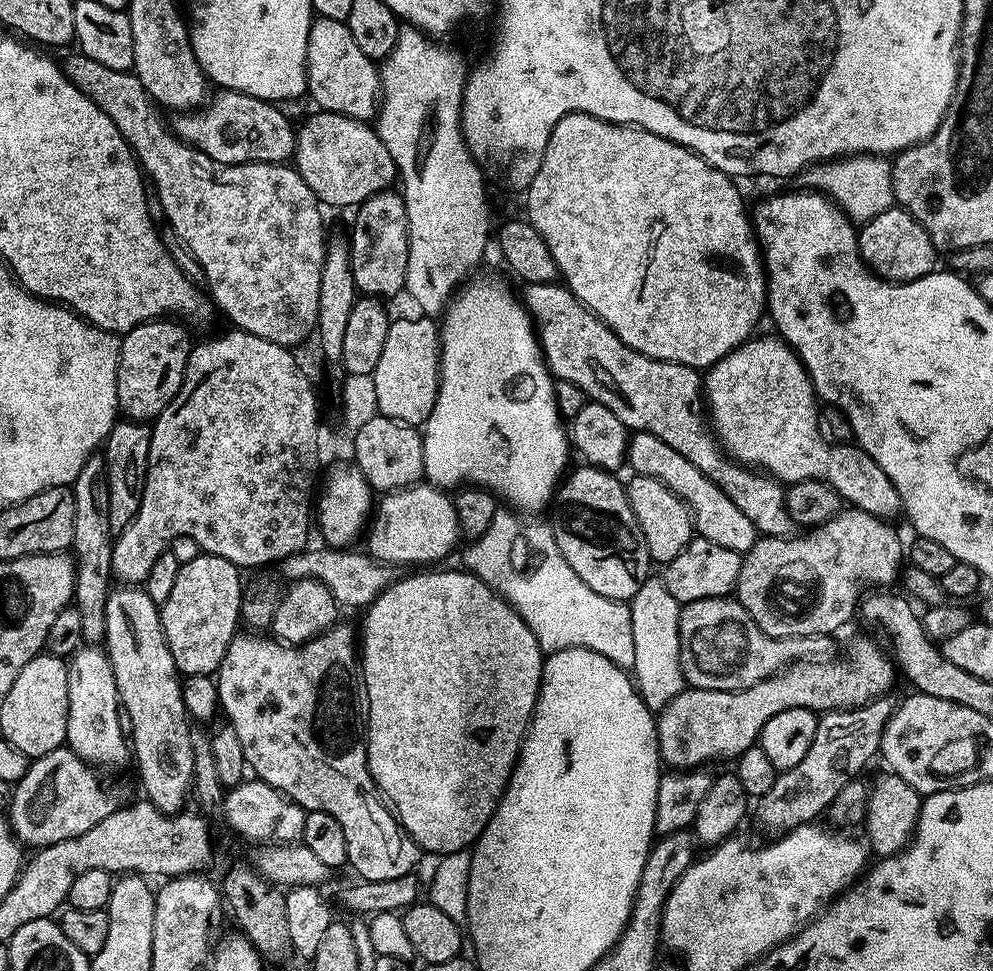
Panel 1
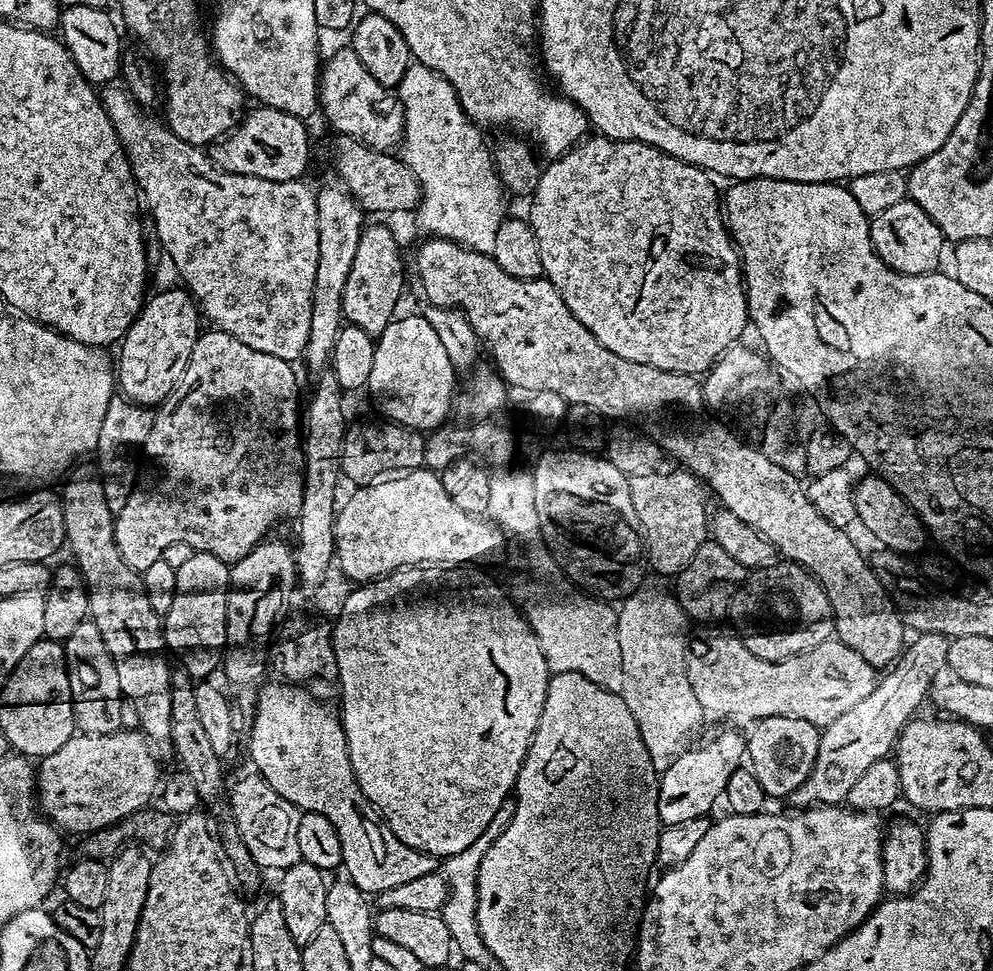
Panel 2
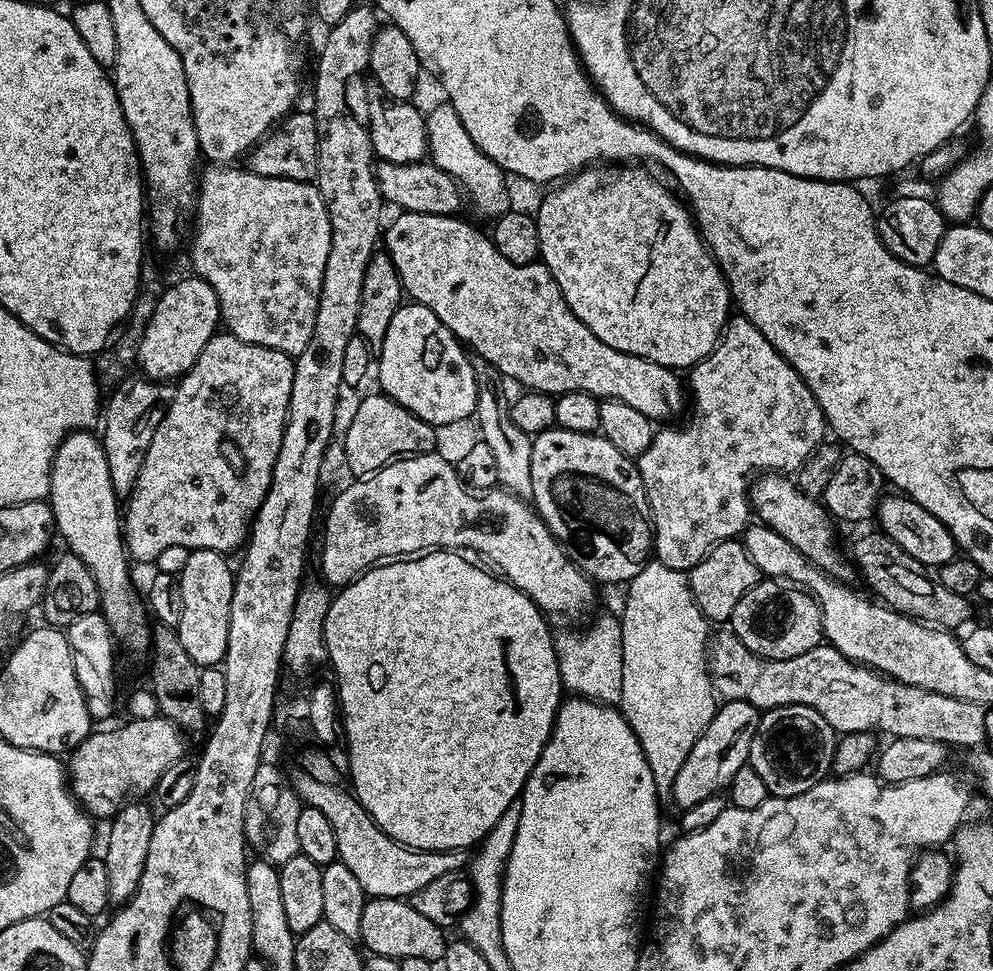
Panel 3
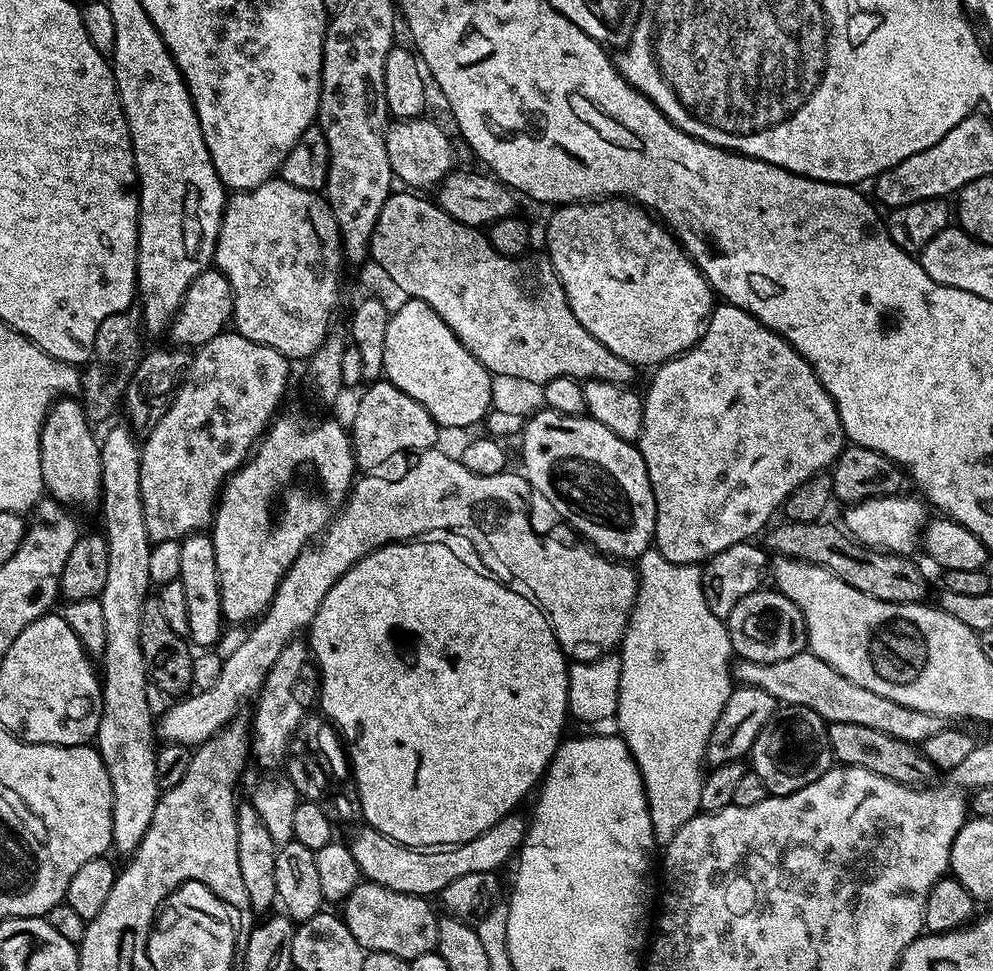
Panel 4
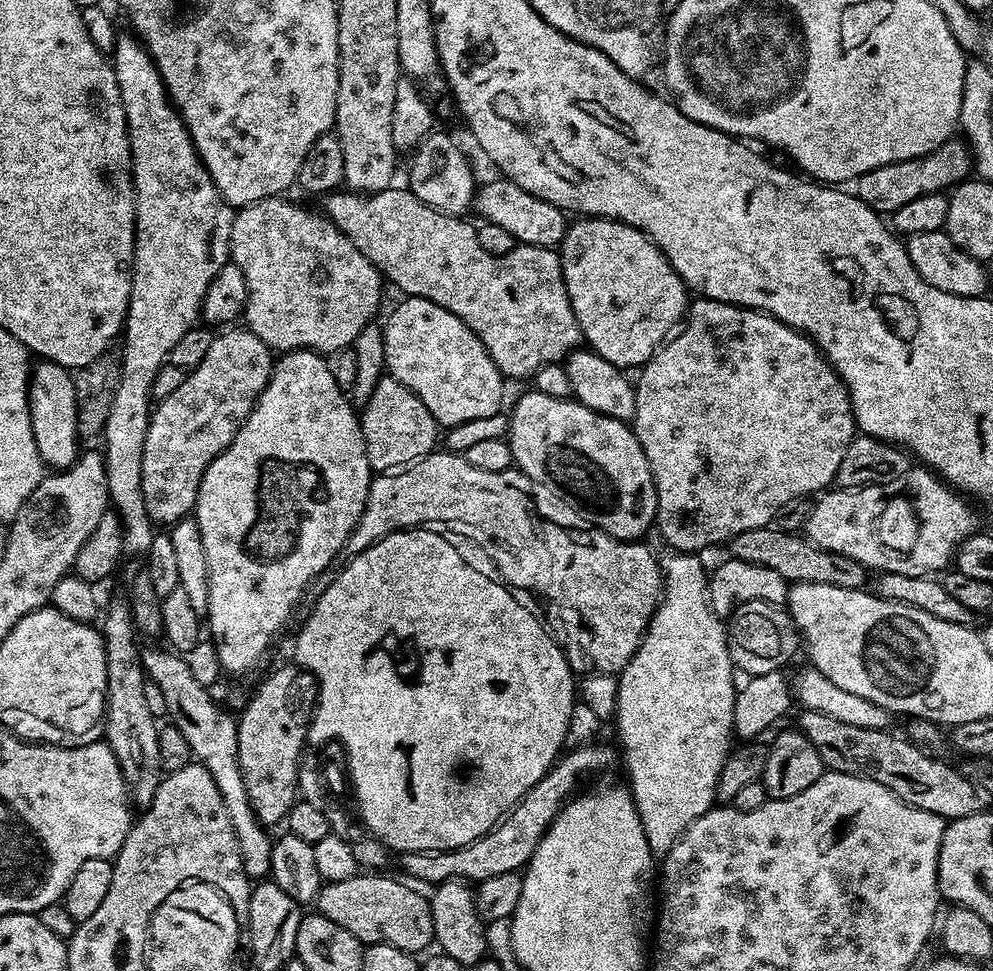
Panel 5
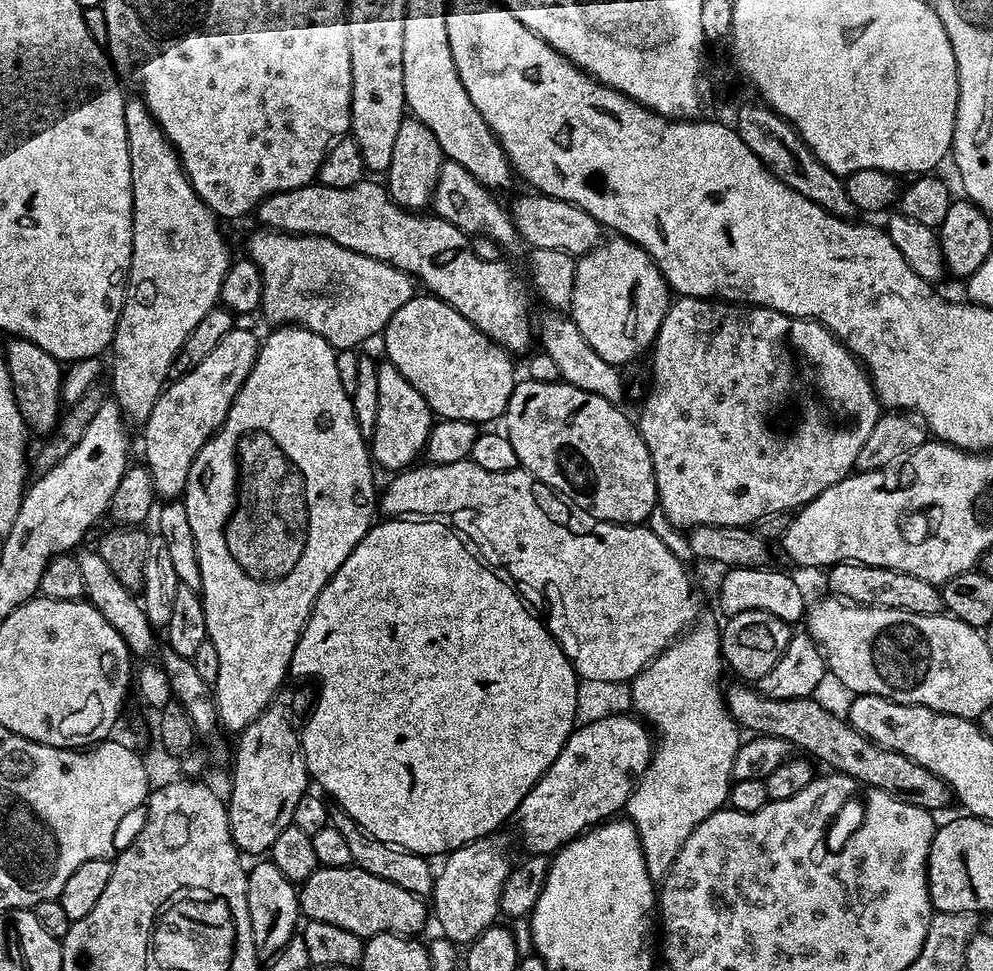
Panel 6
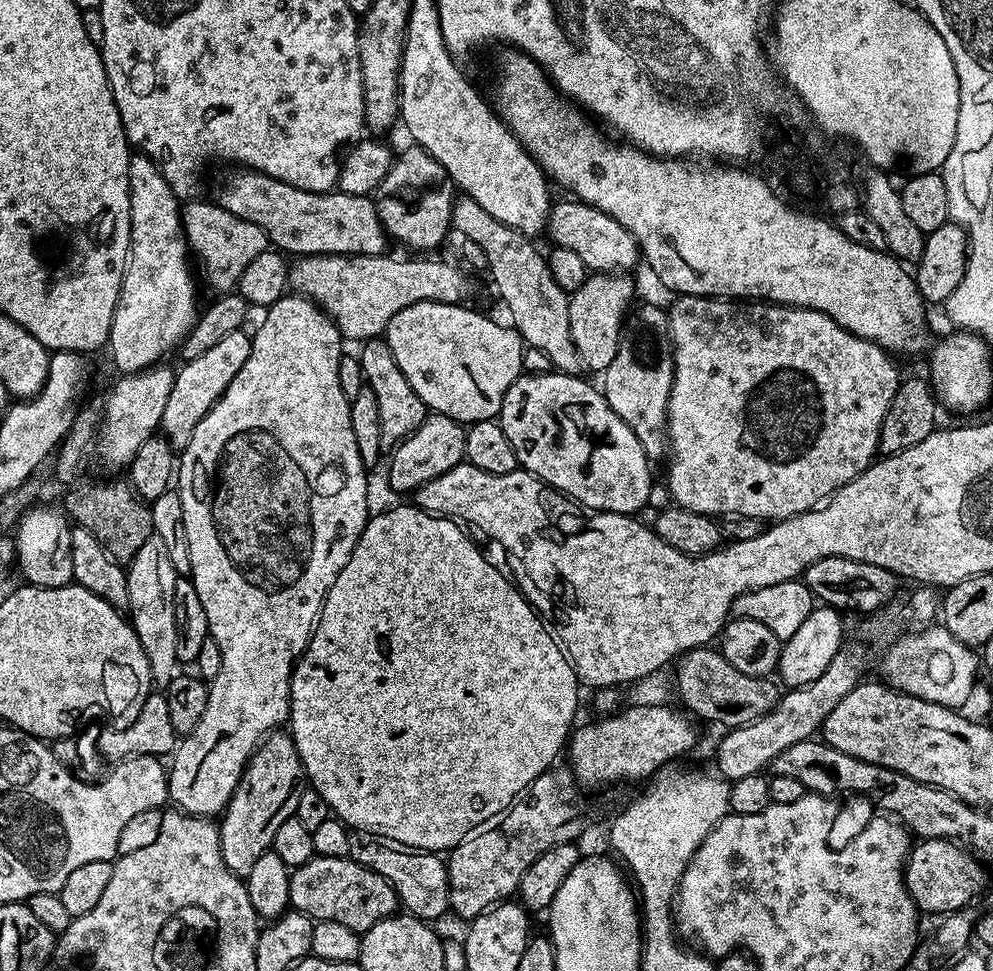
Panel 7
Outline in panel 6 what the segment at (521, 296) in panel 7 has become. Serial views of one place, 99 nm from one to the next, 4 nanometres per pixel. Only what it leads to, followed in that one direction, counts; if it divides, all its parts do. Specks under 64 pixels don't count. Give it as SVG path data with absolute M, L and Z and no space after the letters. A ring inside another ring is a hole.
M445 159L442 170L438 174L438 182L432 191L431 211L441 216L446 222L458 226L462 231L467 232L469 237L485 236L494 238L494 242L500 244L501 249L508 250L515 244L521 243L518 230L512 222L507 207L504 208L495 200L493 189L487 188L466 166L458 166L458 162ZM556 310L545 311L545 316L538 320L538 344L550 358L554 358L558 366L560 380L565 384L578 386L578 390L586 390L590 394L598 394L598 398L606 398L612 404L619 405L624 396L624 384L620 381L617 365L608 364L582 338L578 326L567 315Z

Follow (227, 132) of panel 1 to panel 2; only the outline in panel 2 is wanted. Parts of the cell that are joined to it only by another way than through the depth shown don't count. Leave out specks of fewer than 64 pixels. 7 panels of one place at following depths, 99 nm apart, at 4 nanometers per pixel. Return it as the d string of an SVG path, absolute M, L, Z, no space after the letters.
M256 106L251 112L252 109L231 132L211 145L213 162L227 172L274 182L301 179L312 156L312 144L308 141L309 125L294 114L286 114L277 108Z

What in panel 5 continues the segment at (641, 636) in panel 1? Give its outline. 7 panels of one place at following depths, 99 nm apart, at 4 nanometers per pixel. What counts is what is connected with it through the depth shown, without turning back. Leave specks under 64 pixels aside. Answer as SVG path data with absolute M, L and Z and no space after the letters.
M675 550L665 551L665 556L659 557L660 575L662 577L662 595L659 604L656 605L656 613L648 623L648 631L644 633L644 641L638 646L638 650L630 658L630 662L625 666L623 672L619 673L620 689L616 699L616 715L614 723L620 731L620 744L624 747L624 760L628 763L628 776L632 779L630 791L632 801L636 803L638 818L642 822L642 830L646 830L646 842L650 846L653 857L663 858L664 855L673 848L676 840L686 829L696 821L702 814L706 814L717 803L716 787L722 766L726 762L730 751L728 735L733 735L732 719L734 718L734 702L738 691L737 681L732 681L734 665L730 658L728 649L728 634L726 624L721 617L714 614L714 610L708 605L708 581L709 573L704 572L704 564L701 557L695 552L678 552Z

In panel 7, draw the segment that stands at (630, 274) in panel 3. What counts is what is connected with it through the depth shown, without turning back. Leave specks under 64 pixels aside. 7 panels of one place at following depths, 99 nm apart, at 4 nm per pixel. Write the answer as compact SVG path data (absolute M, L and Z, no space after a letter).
M597 272L589 275L582 286L578 286L578 290L569 295L570 338L574 338L581 365L585 369L593 368L596 374L603 373L610 362L614 362L614 354L620 345L626 317L633 307L632 295L636 292L630 277L622 272Z

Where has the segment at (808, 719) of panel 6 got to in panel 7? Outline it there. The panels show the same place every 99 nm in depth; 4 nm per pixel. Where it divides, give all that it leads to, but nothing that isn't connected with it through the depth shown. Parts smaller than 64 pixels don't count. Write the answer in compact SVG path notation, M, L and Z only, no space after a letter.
M712 646L692 648L685 652L675 661L675 668L676 692L685 704L683 707L693 717L701 716L704 720L724 724L725 729L737 728L762 718L762 714L774 710L782 695L781 689L775 683L771 684L771 679L734 670L724 655Z

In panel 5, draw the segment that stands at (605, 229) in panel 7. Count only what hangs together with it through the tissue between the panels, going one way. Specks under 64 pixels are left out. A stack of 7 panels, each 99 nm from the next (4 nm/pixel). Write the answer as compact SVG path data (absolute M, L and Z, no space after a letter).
M495 179L489 184L481 183L476 189L474 212L481 216L481 221L502 226L502 230L508 231L521 244L556 248L563 242L570 223L563 210L550 202L542 202L542 198L534 198L534 194L522 190L522 186L512 180Z

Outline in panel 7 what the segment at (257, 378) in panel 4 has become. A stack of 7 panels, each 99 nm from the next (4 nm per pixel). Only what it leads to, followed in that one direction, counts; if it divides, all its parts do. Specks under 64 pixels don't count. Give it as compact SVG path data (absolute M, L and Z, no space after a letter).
M241 330L234 334L226 334L206 354L187 361L184 369L176 372L176 381L170 390L170 399L166 402L166 410L162 410L160 428L162 434L168 439L173 449L183 450L194 434L194 426L202 422L202 418L218 402L218 398L234 382L234 374L242 370L246 358L250 358L252 349L252 336L247 331Z

